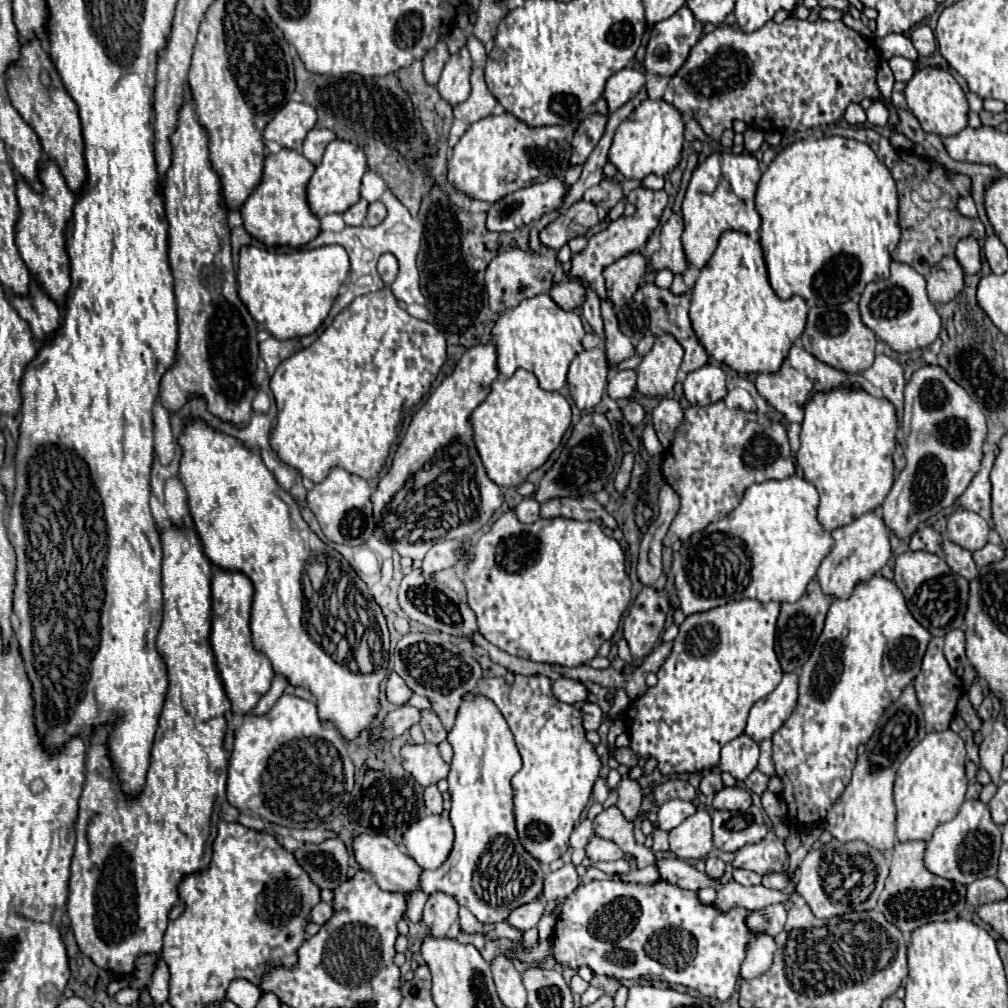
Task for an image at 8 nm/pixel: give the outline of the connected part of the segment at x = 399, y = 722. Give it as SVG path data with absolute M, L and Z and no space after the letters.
M400 706L396 708L394 712L390 712L384 720L384 726L382 730L376 734L376 738L396 738L400 736L402 732L410 730L414 724L420 724L420 710L414 708L414 706Z

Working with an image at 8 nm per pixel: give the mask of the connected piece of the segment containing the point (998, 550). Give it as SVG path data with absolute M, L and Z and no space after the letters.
M988 542L984 548L980 548L980 550L974 552L974 562L976 562L978 566L986 566L986 564L992 564L992 562L996 562L996 560L1002 560L1004 554L1006 554L1006 552L1004 552L1002 546Z

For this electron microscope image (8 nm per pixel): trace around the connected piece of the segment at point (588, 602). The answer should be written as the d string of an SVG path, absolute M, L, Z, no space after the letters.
M508 510L504 512L492 526L488 532L484 532L476 546L472 548L472 558L468 560L468 564L464 566L464 586L466 586L466 592L468 592L468 604L470 608L474 610L476 618L478 618L478 628L480 628L480 634L492 642L494 646L498 646L500 650L512 654L512 656L518 656L518 658L524 658L524 660L532 660L532 662L546 662L546 664L562 664L562 666L582 666L582 664L588 664L598 648L606 642L606 640L612 640L612 636L616 634L618 630L618 624L620 624L620 618L622 614L626 612L630 600L632 600L632 582L626 574L626 564L624 564L624 552L620 548L620 544L608 536L600 524L596 522L578 522L578 520L568 520L568 518L540 518L532 524L524 524L516 518L516 512L514 510Z

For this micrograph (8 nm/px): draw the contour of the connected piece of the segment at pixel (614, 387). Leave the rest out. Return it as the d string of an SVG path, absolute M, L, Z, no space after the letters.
M622 370L610 376L608 380L608 396L612 400L624 400L630 398L636 390L636 372L634 370Z

